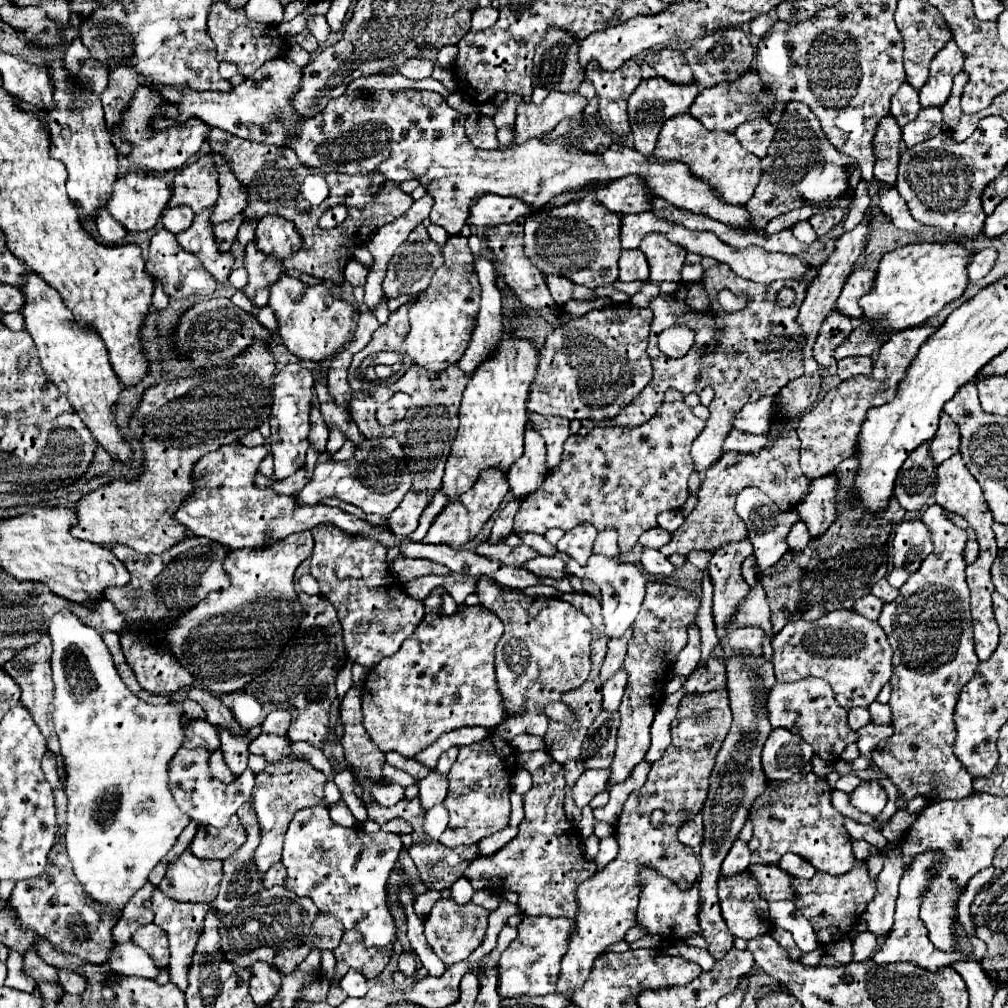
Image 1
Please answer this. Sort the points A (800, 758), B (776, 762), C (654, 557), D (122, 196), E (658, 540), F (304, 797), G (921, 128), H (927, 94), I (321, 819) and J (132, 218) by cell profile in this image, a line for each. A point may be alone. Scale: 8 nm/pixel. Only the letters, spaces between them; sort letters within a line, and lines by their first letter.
A B
C
D J
E
F
G
H
I

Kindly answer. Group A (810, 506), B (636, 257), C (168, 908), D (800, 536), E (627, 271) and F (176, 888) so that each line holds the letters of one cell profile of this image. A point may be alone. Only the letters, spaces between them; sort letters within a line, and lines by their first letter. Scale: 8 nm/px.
A
B E
C
D
F

